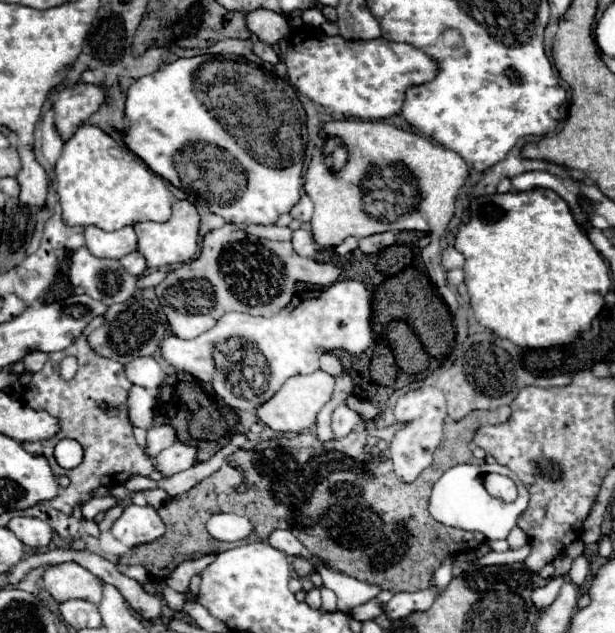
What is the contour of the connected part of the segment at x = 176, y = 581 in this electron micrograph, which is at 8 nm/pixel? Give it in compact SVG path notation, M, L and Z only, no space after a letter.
M207 555L207 557L201 557L201 559L193 559L193 561L181 563L181 565L171 573L171 585L173 585L177 591L187 591L189 579L191 579L195 573L201 573L211 561L213 561L213 555Z

